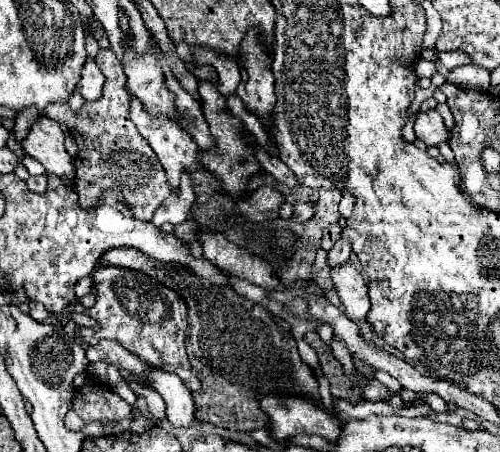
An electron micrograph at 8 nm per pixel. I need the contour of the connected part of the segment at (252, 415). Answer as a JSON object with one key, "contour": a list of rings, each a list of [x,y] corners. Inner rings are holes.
{"contour":[[[126,248],[110,250],[110,252],[102,254],[102,262],[98,262],[98,268],[102,268],[102,266],[122,266],[128,270],[144,272],[144,274],[156,278],[158,282],[162,282],[164,286],[174,288],[186,300],[186,304],[188,304],[186,350],[188,350],[188,358],[192,364],[192,372],[202,382],[202,388],[198,392],[194,392],[200,420],[204,418],[206,422],[212,422],[216,426],[246,432],[246,430],[258,430],[258,428],[270,426],[270,416],[264,410],[260,410],[260,400],[268,394],[300,396],[300,398],[308,398],[316,404],[322,404],[322,398],[318,394],[318,380],[312,374],[310,366],[300,360],[294,338],[290,334],[282,334],[278,330],[276,322],[268,316],[270,312],[264,306],[236,294],[232,288],[218,288],[212,282],[198,278],[196,274],[192,274],[188,268],[184,268],[180,264],[156,262],[156,260],[148,258],[146,254],[142,254],[140,250],[126,250]]]}

